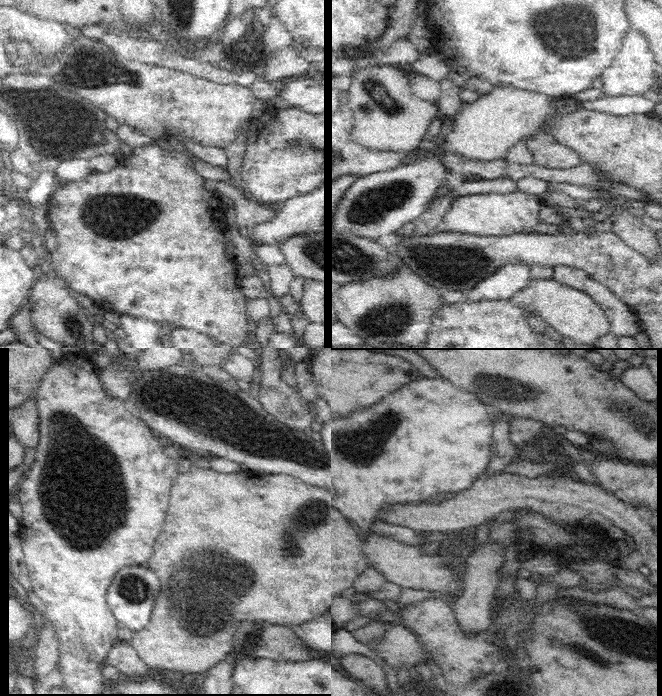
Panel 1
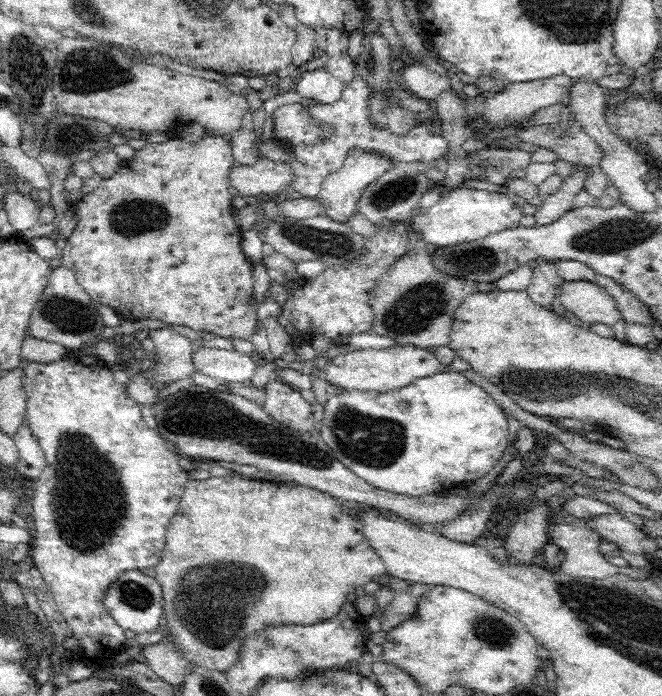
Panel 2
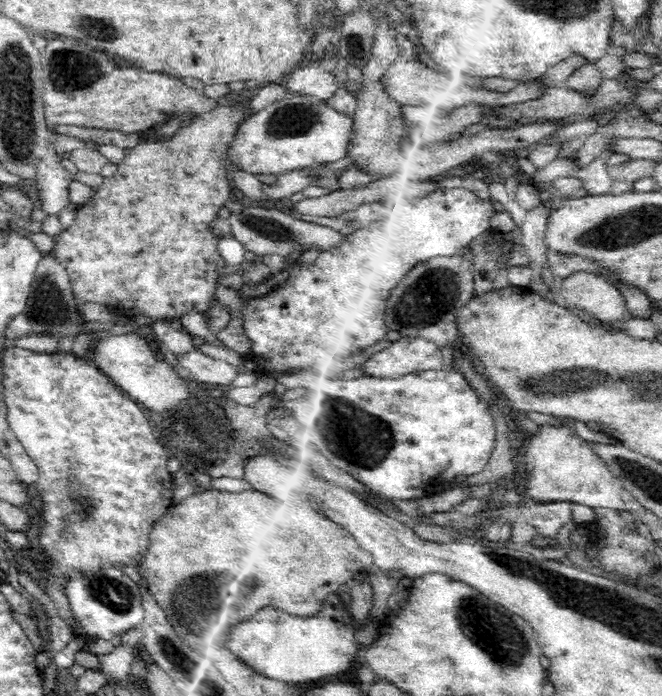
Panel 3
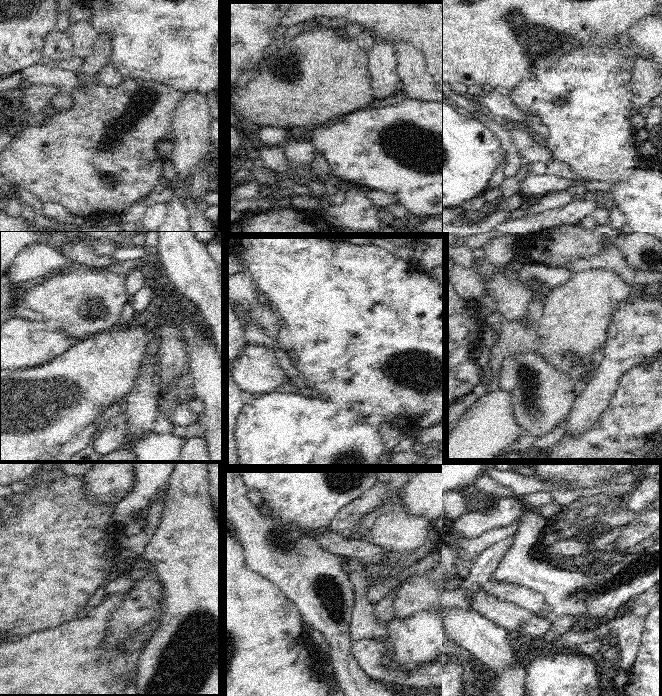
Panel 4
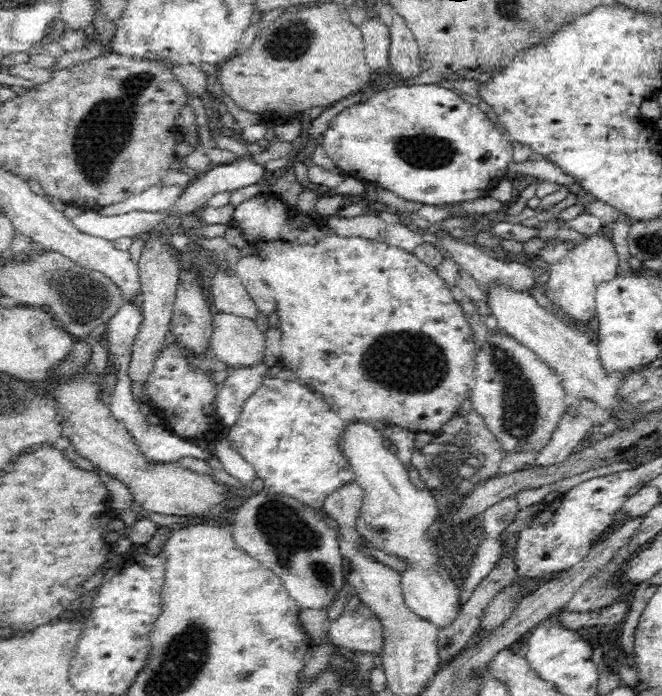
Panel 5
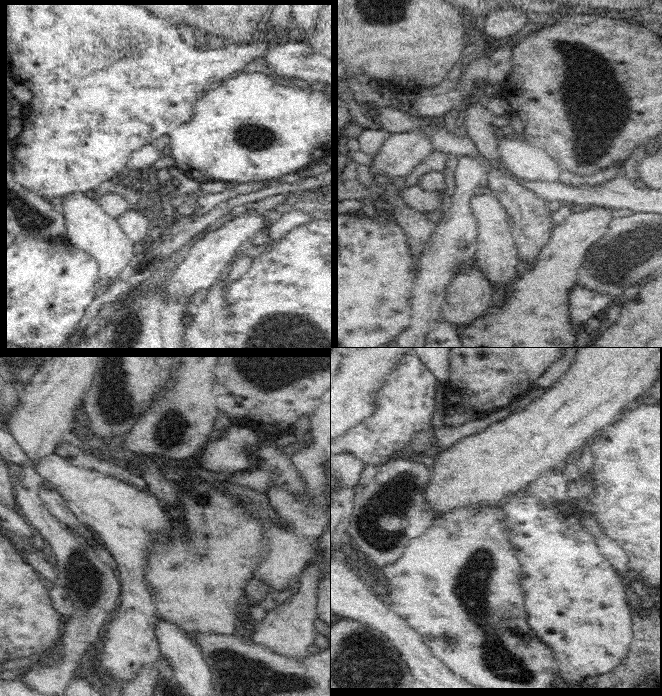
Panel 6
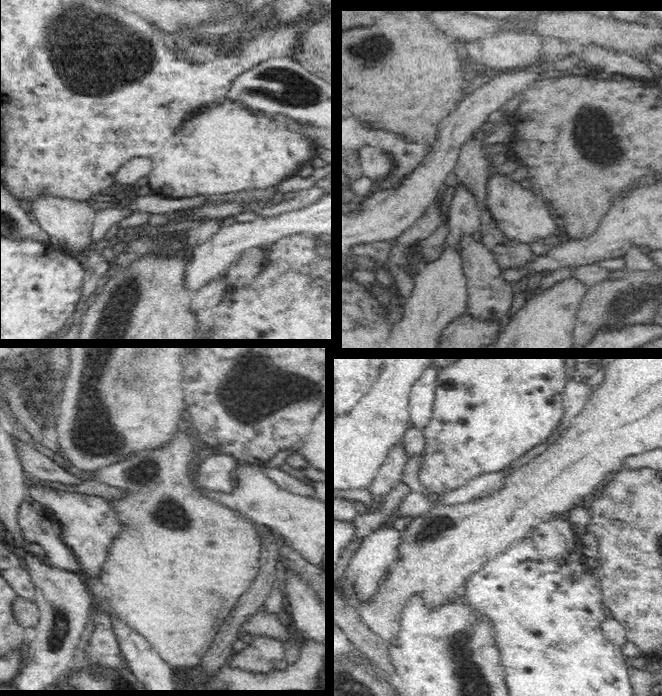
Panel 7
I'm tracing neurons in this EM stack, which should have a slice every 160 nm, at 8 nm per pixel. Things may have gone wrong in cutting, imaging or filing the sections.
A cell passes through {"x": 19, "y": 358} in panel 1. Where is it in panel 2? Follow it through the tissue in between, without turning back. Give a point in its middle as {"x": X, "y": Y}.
{"x": 5, "y": 405}

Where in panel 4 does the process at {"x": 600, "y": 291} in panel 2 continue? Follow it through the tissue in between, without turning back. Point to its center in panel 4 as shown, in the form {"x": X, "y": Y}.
{"x": 87, "y": 304}

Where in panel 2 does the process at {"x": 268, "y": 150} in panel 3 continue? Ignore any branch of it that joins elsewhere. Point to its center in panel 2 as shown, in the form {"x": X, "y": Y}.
{"x": 293, "y": 127}

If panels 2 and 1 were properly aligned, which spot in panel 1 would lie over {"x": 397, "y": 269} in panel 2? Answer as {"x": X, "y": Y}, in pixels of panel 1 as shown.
{"x": 382, "y": 272}

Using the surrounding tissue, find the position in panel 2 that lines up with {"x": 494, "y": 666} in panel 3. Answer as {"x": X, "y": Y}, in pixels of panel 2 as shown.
{"x": 492, "y": 670}

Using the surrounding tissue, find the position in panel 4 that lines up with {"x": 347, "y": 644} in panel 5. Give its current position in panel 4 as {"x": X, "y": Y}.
{"x": 365, "y": 664}

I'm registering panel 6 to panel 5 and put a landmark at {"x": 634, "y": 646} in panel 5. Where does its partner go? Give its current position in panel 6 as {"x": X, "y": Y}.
{"x": 66, "y": 634}

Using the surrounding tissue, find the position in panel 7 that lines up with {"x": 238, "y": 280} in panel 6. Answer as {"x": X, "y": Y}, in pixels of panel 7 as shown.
{"x": 227, "y": 299}

